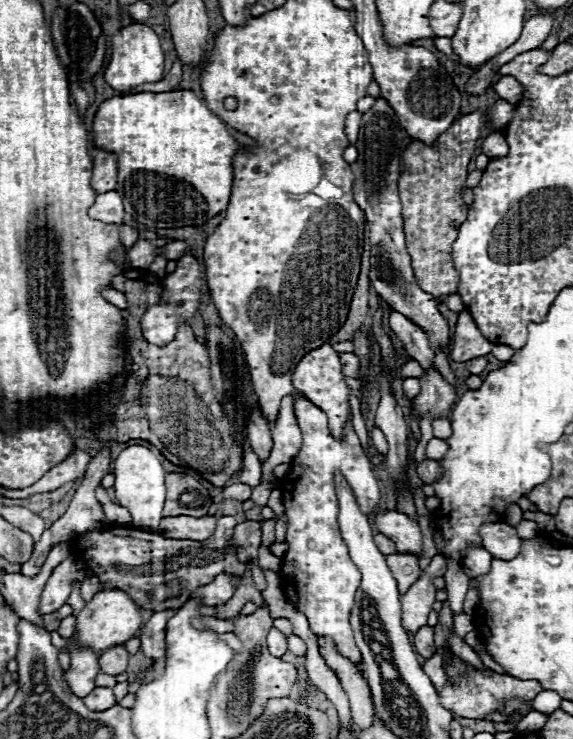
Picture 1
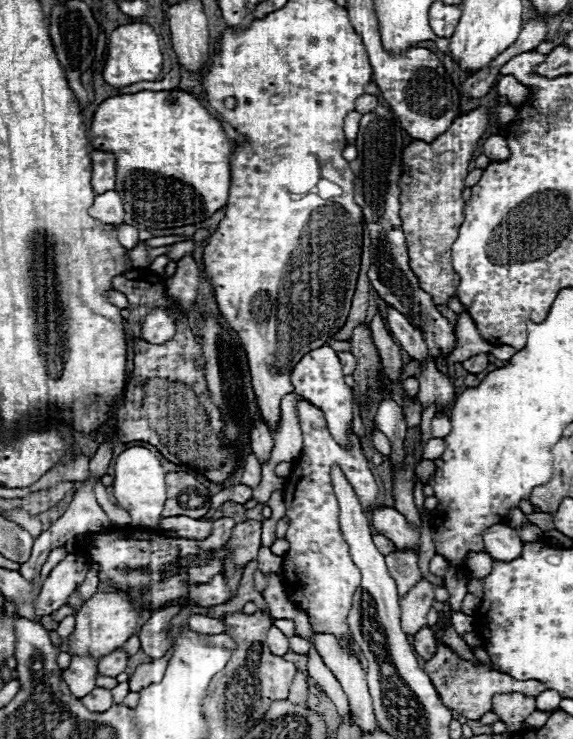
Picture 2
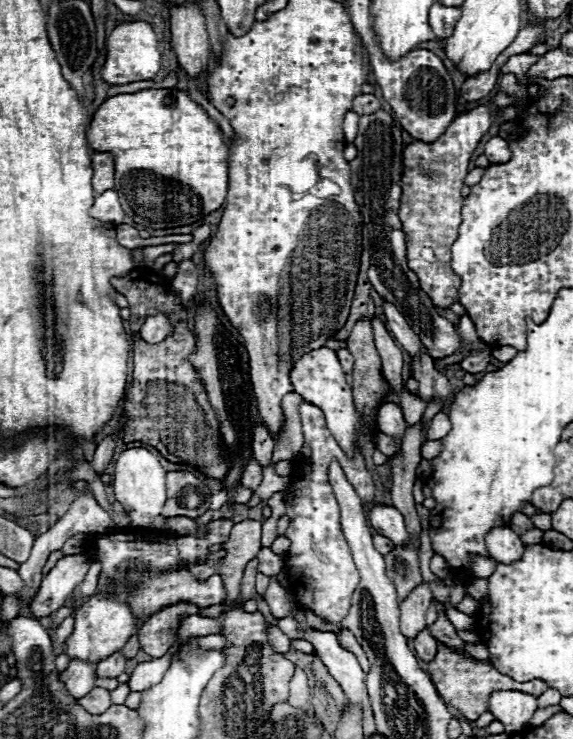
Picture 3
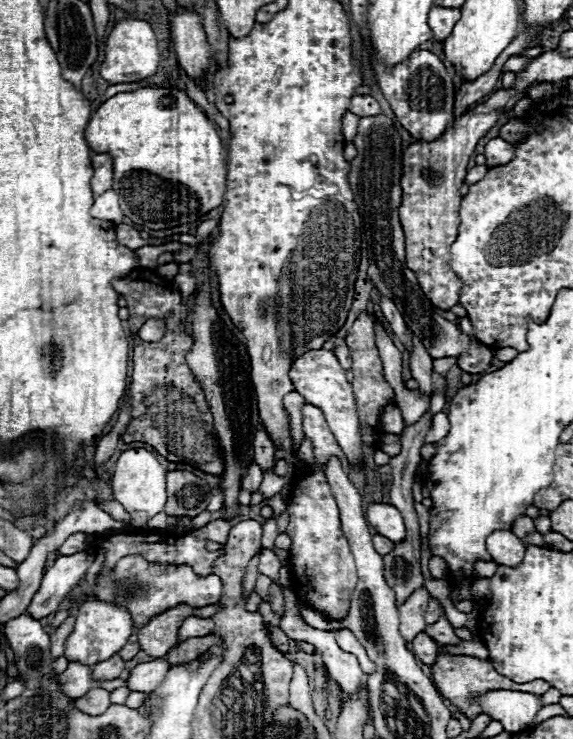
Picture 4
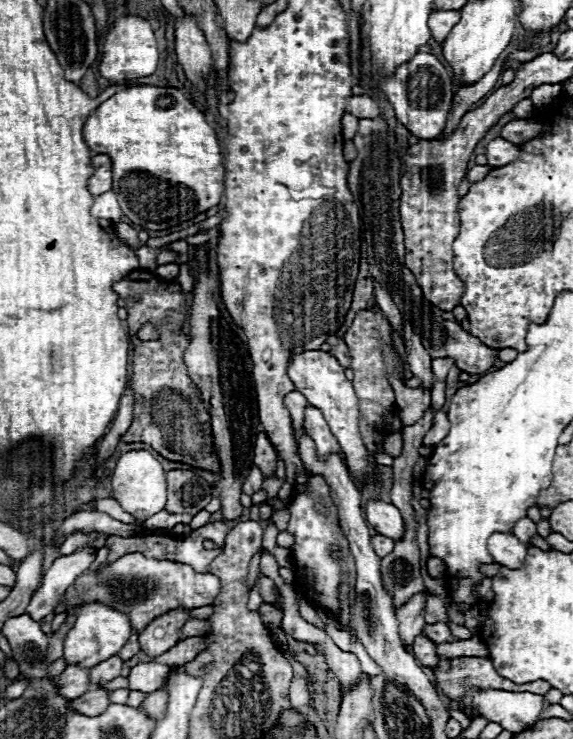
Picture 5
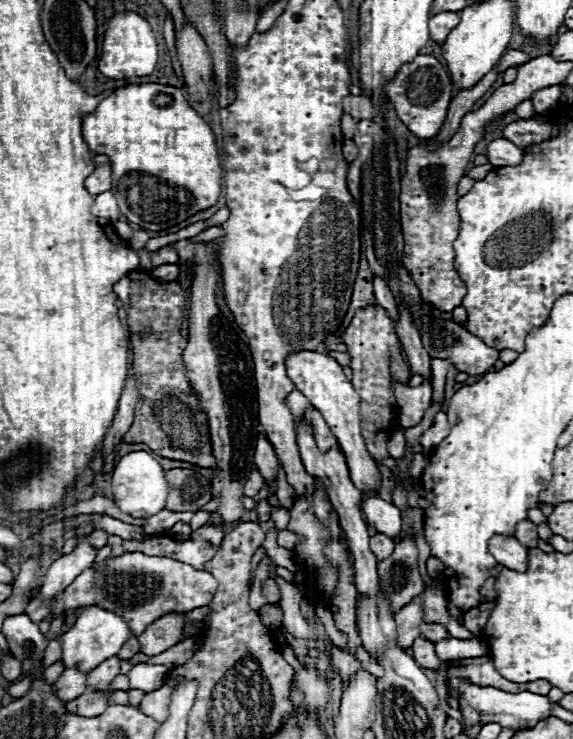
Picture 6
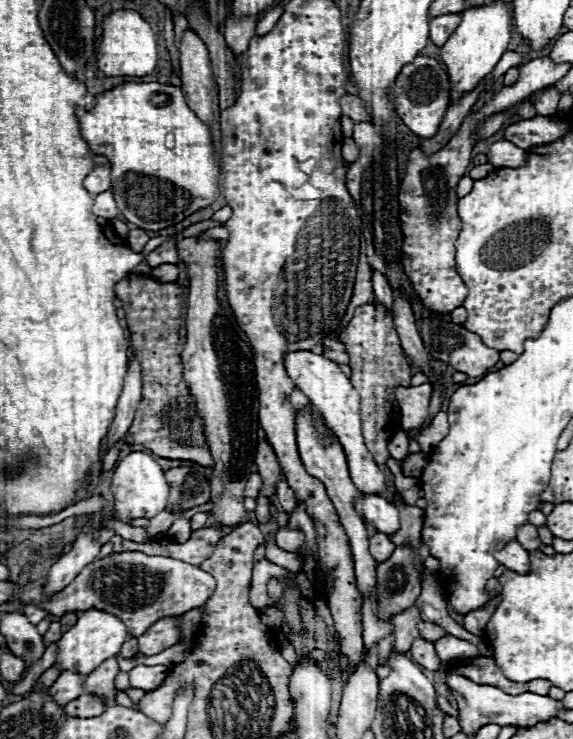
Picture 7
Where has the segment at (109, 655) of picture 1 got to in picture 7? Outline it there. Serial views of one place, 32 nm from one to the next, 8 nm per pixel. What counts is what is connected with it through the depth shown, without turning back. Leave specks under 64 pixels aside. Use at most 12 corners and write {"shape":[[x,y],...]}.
{"shape":[[108,658],[86,676],[84,688],[112,702],[118,660]]}

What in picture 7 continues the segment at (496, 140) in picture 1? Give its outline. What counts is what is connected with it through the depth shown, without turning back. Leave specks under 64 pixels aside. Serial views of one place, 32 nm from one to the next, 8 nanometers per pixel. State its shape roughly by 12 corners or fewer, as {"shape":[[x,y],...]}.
{"shape":[[508,140],[490,146],[496,168],[522,166],[526,152]]}

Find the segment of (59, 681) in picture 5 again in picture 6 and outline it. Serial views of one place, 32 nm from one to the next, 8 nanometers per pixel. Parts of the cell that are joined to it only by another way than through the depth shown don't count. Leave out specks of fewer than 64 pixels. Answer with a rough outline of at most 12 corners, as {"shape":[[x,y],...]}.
{"shape":[[66,668],[54,682],[64,702],[78,698],[88,688],[86,672]]}

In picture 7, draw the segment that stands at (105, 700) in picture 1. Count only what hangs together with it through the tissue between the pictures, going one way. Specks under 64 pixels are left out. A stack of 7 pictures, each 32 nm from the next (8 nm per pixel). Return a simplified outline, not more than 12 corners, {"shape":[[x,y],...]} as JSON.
{"shape":[[82,694],[64,706],[66,714],[92,718],[106,710],[104,698]]}

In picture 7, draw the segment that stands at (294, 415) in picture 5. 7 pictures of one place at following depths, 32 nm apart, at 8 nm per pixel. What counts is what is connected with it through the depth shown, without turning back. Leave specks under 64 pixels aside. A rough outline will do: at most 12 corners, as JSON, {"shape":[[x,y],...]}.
{"shape":[[292,390],[290,400],[294,414],[310,404],[310,400],[298,390]]}

